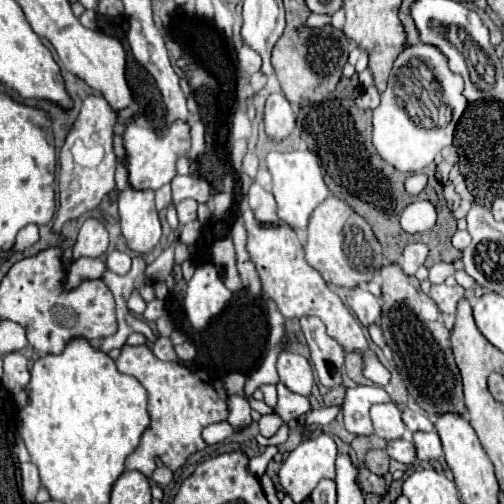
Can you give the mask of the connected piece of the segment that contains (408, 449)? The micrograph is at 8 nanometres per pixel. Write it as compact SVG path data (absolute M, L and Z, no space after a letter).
M399 438L399 440L391 440L387 444L387 454L397 460L397 462L403 462L403 464L413 464L415 462L415 448L413 448L413 442L405 440L405 438Z

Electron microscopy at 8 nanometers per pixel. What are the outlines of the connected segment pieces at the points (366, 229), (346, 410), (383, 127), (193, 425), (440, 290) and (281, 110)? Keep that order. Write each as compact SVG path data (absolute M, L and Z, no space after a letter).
M329 196L313 210L307 226L305 258L327 282L345 288L369 282L379 272L383 262L381 244L377 242L367 220L337 196Z
M355 386L347 388L343 400L343 420L345 428L357 436L373 434L369 424L369 408L377 402L389 402L389 394L381 386Z
M417 44L401 52L381 94L381 102L373 110L373 146L379 156L395 170L407 174L429 166L445 146L453 144L455 126L467 108L461 92L461 76L449 70L445 56L437 48Z
M125 344L115 364L119 372L135 376L149 396L147 410L151 416L151 424L143 432L139 448L127 458L127 470L137 470L149 478L155 470L157 458L171 470L181 468L191 454L207 446L203 438L199 440L203 428L215 422L223 422L229 416L227 392L223 388L223 382L219 378L213 378L205 370L189 370L175 362L163 362L149 350L147 344Z
M433 284L431 286L431 296L435 296L435 302L441 304L441 312L443 314L455 314L457 310L457 300L461 300L461 296L465 294L465 290L457 284L457 286L445 286L445 284Z
M281 92L271 94L265 102L265 132L273 140L283 140L293 132L293 128L295 128L293 106Z

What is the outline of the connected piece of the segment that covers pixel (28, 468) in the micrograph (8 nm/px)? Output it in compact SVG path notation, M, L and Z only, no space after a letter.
M33 462L21 464L21 480L23 480L23 494L25 494L25 498L27 498L29 502L33 502L37 490L41 488L39 472L37 472L37 466L35 466Z

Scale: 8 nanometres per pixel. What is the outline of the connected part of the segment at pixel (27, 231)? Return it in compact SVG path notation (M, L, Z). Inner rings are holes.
M29 224L29 226L25 226L25 228L19 232L13 252L21 252L23 248L27 248L27 246L35 244L37 240L39 240L39 228L37 228L35 224Z

